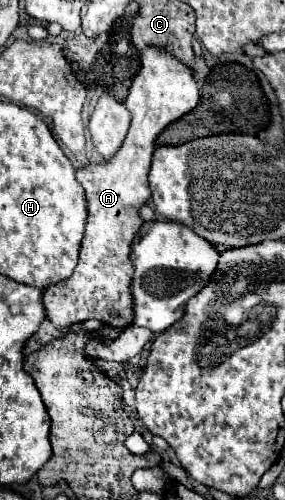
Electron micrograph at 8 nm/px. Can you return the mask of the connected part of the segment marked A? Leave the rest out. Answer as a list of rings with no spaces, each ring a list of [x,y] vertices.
[[[153,47],[145,49],[141,55],[141,71],[133,79],[125,101],[127,109],[131,111],[131,127],[121,149],[117,151],[117,157],[111,157],[99,165],[89,163],[77,169],[77,179],[87,193],[89,211],[79,263],[67,281],[51,285],[43,293],[47,317],[57,329],[67,329],[73,323],[87,319],[97,319],[117,329],[125,329],[129,323],[133,323],[133,263],[129,255],[133,237],[143,225],[139,209],[151,197],[147,175],[153,151],[157,147],[155,141],[169,123],[195,109],[197,103],[199,91],[193,79],[193,71],[167,51]]]

